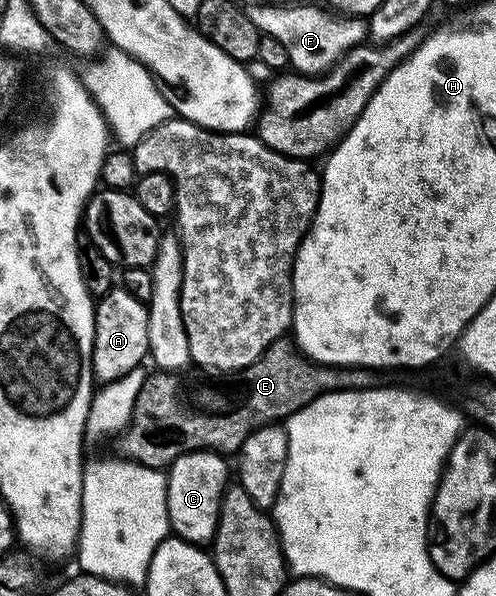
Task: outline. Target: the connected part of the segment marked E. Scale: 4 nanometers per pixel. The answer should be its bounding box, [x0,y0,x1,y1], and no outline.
[121,338,376,470]

